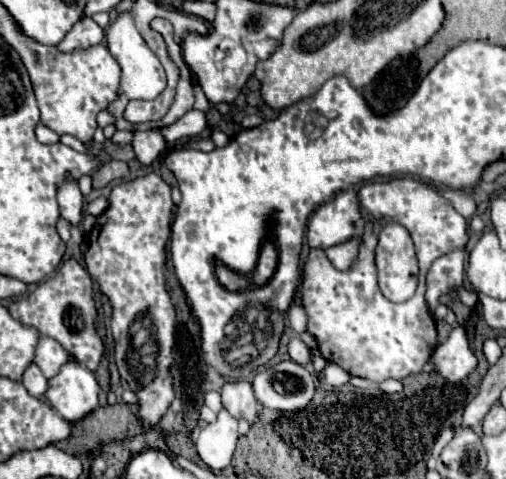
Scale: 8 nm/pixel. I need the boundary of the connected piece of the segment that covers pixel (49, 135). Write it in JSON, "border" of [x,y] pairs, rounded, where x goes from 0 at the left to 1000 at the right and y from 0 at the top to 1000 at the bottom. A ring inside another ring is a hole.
{"border":[[[81,255],[73,259],[69,280],[73,280],[73,292],[77,292],[81,301],[109,301],[109,296],[117,296],[117,284],[113,284],[113,280],[109,280],[101,267],[85,263]]]}

